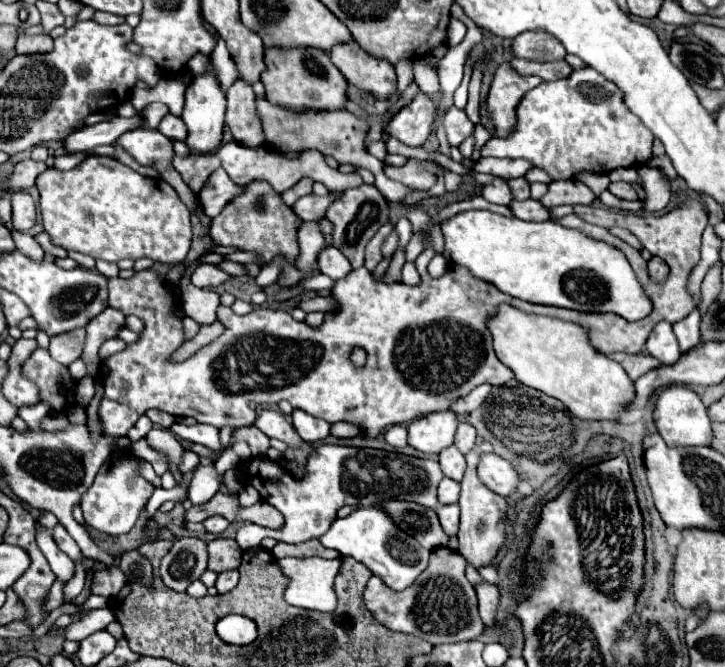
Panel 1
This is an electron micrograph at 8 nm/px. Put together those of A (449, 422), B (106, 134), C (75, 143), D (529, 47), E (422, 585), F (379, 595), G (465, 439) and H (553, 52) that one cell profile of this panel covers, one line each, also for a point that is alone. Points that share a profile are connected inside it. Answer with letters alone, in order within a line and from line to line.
A
B C
D H
E F
G

